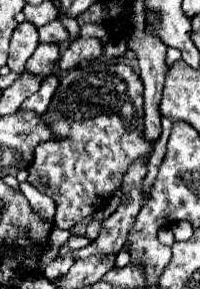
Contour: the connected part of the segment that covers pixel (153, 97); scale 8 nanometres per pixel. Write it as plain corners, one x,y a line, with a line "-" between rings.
153,33
143,35
143,39
131,37
129,39
129,47
137,55
137,59
139,59
139,69
141,69
139,75
141,75
141,81
145,85
145,93
143,93
143,97
145,97
145,137
149,141
155,141
161,135
161,115
159,115
157,107
159,107
163,83
165,83
165,73
167,73
167,63
165,63
165,51
167,51
167,47

